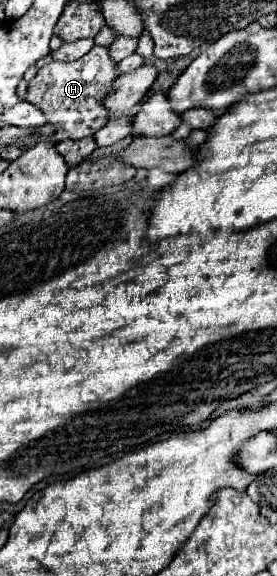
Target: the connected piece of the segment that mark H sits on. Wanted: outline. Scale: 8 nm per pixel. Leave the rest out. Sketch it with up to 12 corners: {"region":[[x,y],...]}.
{"region":[[103,46],[51,62],[25,100],[55,126],[55,142],[93,136],[109,120],[119,76]]}

